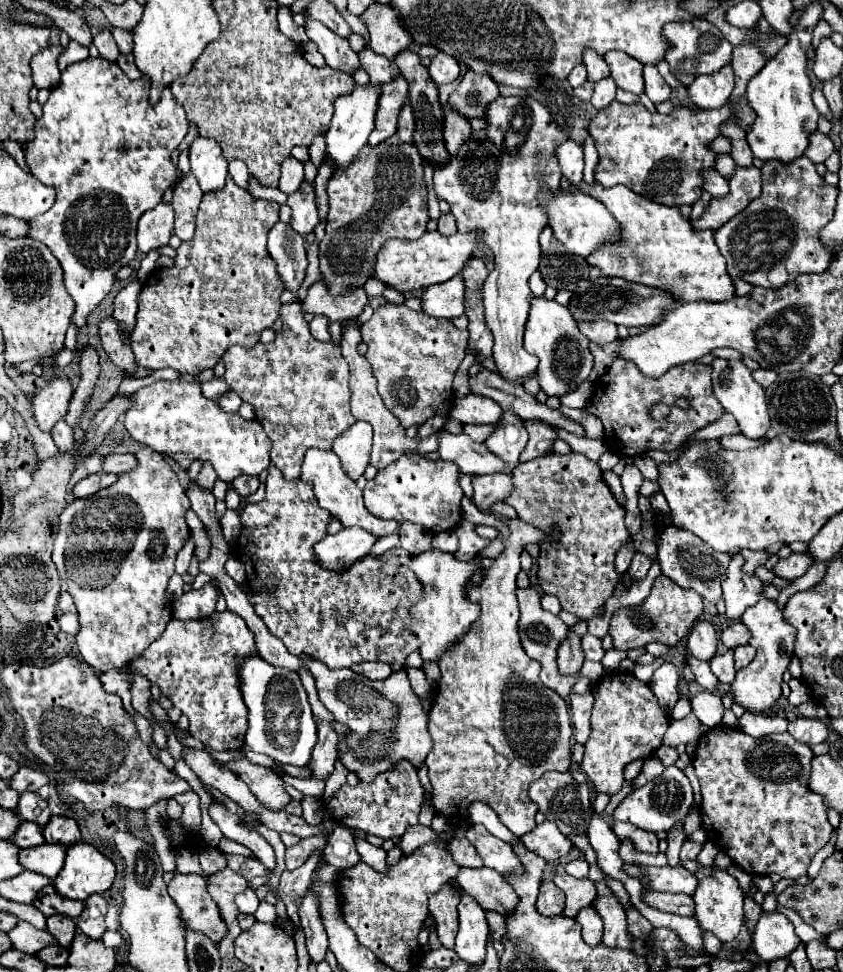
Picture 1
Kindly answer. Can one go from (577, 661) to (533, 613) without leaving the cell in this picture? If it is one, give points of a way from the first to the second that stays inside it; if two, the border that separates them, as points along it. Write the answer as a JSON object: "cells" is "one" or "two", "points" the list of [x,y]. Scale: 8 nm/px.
{"cells":"two","points":[[569,629],[567,638],[559,645],[557,653],[557,665],[559,666],[560,674],[574,674]]}

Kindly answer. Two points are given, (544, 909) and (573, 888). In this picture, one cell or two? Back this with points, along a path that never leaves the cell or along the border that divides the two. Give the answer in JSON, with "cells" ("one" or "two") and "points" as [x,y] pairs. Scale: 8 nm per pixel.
{"cells":"two","points":[[553,880],[553,883],[555,883],[555,885],[559,887],[559,889],[564,893],[563,914]]}

